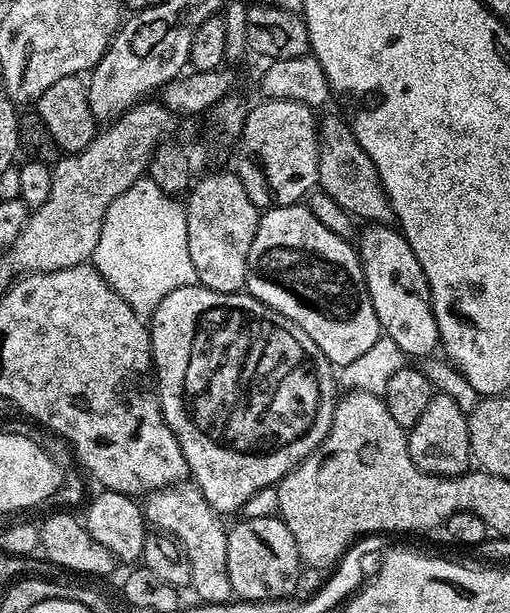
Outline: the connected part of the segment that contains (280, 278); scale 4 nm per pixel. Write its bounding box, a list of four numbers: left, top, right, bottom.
[245,204,380,368]

